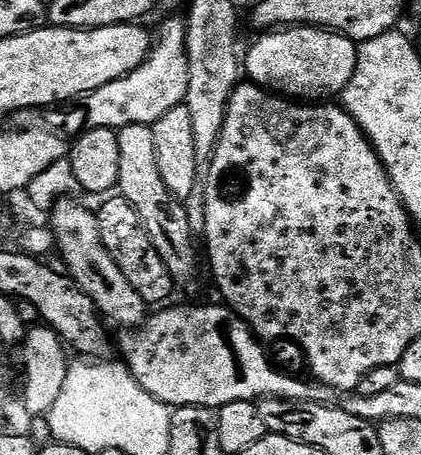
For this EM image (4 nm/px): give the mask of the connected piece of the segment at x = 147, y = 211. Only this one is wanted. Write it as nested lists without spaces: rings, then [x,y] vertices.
[[[134,124],[118,129],[117,146],[121,153],[118,195],[125,197],[133,210],[137,210],[143,228],[153,246],[157,246],[157,254],[161,254],[161,262],[165,262],[165,270],[169,270],[176,285],[180,289],[193,287],[199,280],[199,260],[201,264],[200,249],[199,252],[195,249],[197,233],[191,229],[186,203],[178,200],[161,178],[151,125]]]

